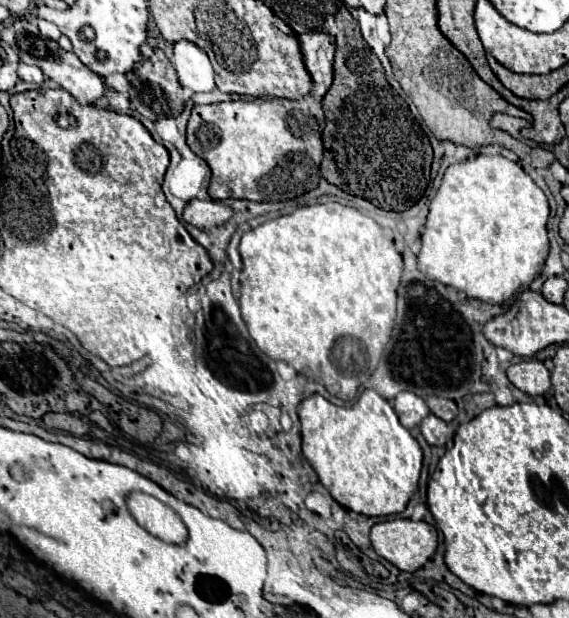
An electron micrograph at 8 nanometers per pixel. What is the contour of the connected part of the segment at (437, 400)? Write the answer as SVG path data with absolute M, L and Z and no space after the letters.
M426 397L426 405L430 407L430 411L436 415L436 417L440 417L442 421L446 421L446 423L450 423L456 415L458 415L458 407L456 407L456 403L454 401L450 401L450 399L442 399L442 397Z

